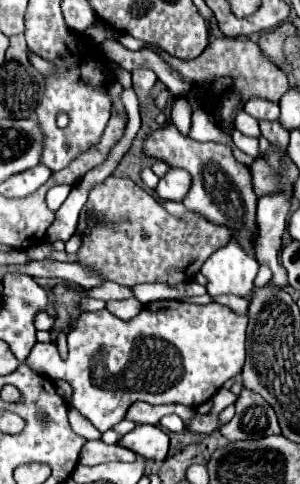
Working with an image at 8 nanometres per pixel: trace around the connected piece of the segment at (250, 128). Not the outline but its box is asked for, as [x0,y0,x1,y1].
[236,112,260,138]

